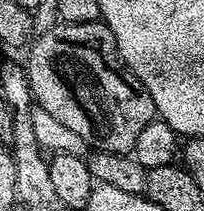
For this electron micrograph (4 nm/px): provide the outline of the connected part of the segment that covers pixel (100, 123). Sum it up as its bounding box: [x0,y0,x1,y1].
[24,20,158,154]

